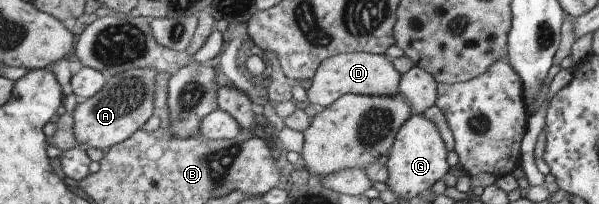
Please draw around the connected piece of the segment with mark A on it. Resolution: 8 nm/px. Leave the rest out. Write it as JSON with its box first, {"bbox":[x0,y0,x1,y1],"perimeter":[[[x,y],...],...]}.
{"bbox":[71,69,155,151],"perimeter":[[[127,69],[111,75],[101,90],[82,104],[77,104],[71,113],[72,129],[82,150],[92,147],[105,151],[143,127],[152,115],[155,74],[151,69]]]}

